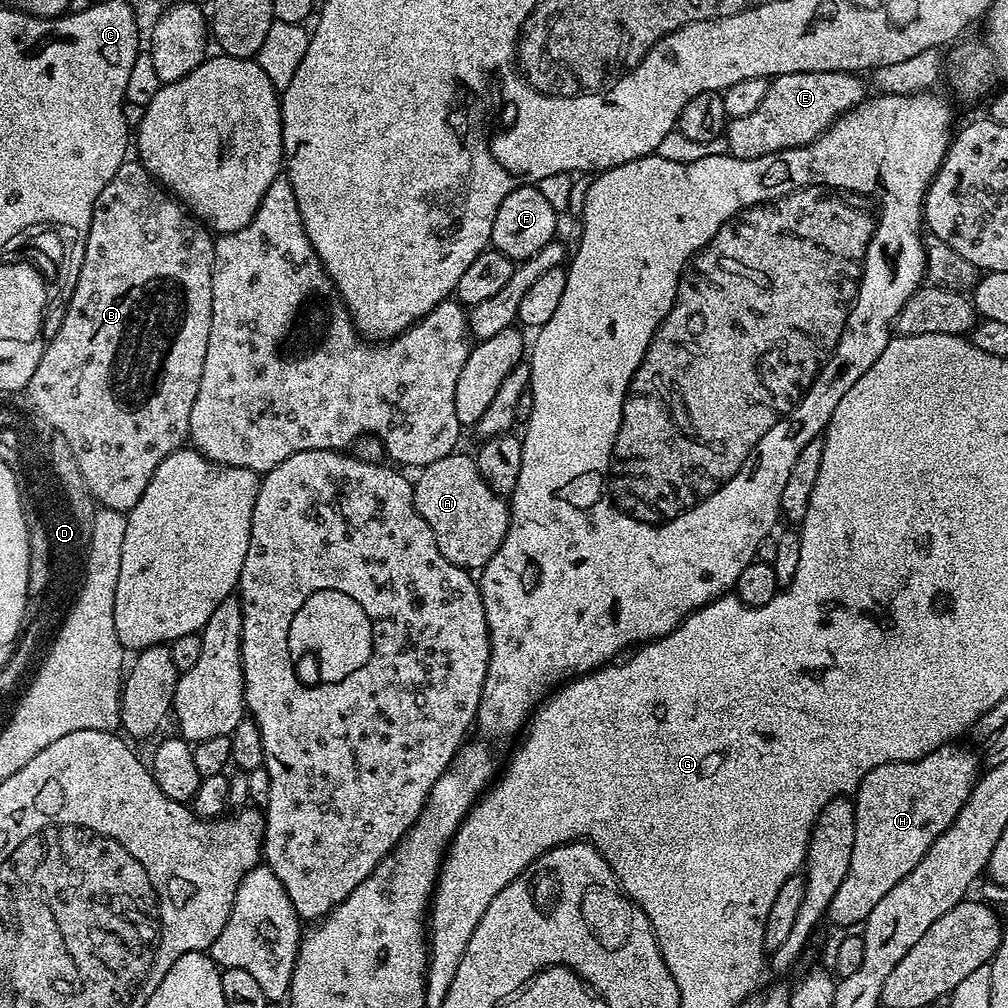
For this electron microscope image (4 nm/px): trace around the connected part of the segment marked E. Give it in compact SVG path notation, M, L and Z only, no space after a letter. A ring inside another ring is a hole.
M799 72L775 77L768 85L766 98L751 114L728 121L728 152L749 160L812 144L838 117L866 98L860 80L854 72Z

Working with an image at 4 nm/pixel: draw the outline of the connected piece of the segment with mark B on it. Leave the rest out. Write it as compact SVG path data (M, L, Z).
M125 159L124 164L106 182L106 190L98 194L98 202L94 202L94 214L90 218L90 230L86 238L86 246L82 250L78 267L74 272L73 296L69 300L62 326L58 326L58 334L54 334L45 343L44 353L38 362L38 370L34 370L34 378L30 378L26 389L32 408L38 408L52 420L53 424L63 429L65 436L72 442L79 456L80 466L84 470L97 505L118 510L125 514L142 498L142 490L154 478L154 470L162 466L162 458L174 454L185 447L190 426L190 410L194 410L194 398L198 398L198 382L202 382L202 362L206 362L206 342L210 342L210 322L212 321L212 267L216 246L211 231L201 221L193 218L161 185L153 180L144 165L135 159Z

